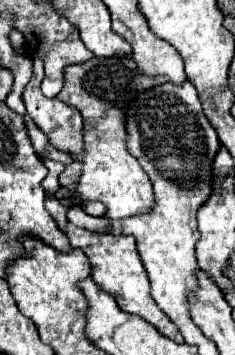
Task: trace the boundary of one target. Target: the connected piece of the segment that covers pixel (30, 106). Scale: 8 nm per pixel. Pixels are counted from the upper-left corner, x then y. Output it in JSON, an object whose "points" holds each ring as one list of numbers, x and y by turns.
{"points":[[35,59,33,61,33,77,31,77,31,81,27,83,27,87,23,91,23,103,27,107,27,113,35,121,35,125,39,129,43,129,43,133,47,133,47,137,51,137,51,143,57,149,67,151,69,155,73,155,73,163,67,165,65,171,59,175,59,185,65,187,65,189,69,189,71,193,75,193,75,179,81,173,81,165,83,165,81,157,83,157,83,151,85,151,83,149,85,147,85,143,83,143,83,121,81,121,81,115,79,115,77,109,73,109,73,107,69,107,65,103,59,103,57,99,43,97,41,87,39,87,41,85,41,79,43,79,43,61,41,59]]}

